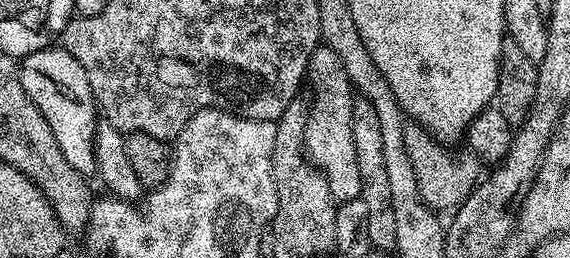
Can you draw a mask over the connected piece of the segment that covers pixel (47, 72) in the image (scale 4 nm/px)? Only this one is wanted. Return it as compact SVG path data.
M48 46L34 54L25 55L20 59L19 69L23 92L31 96L39 112L43 113L67 162L80 174L94 175L97 169L95 130L99 107L94 100L83 66L64 47Z

